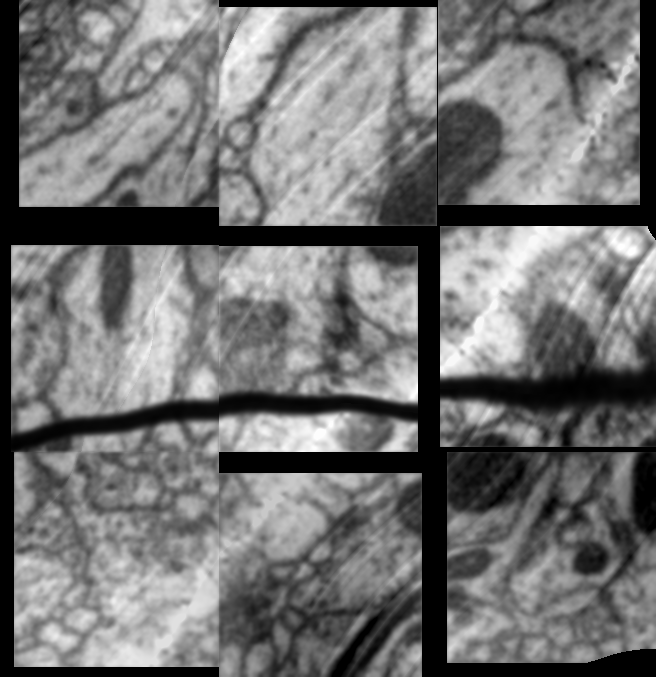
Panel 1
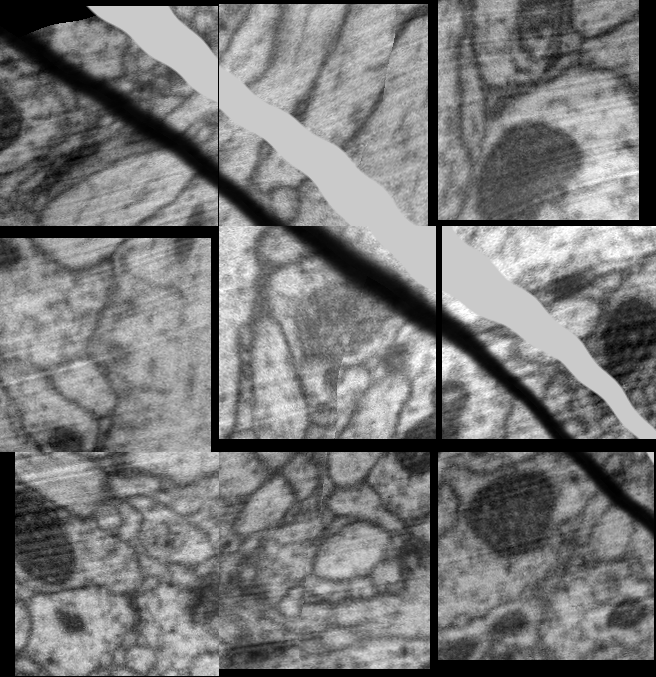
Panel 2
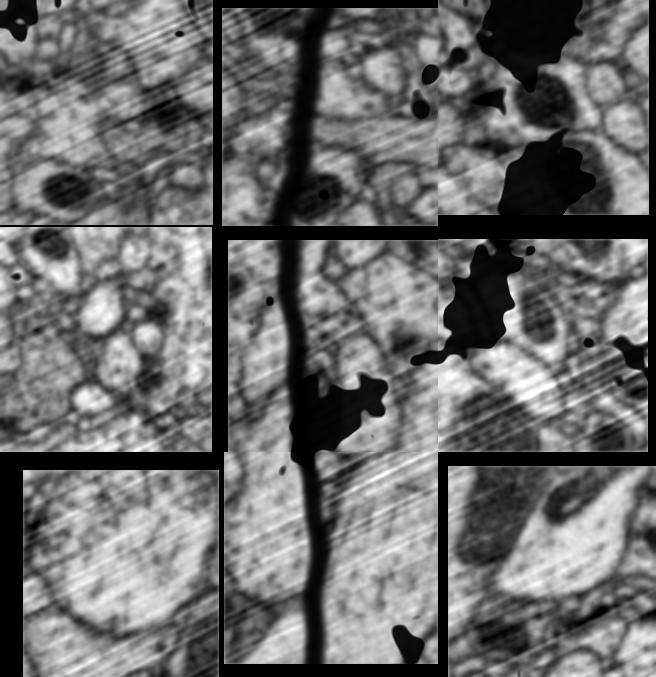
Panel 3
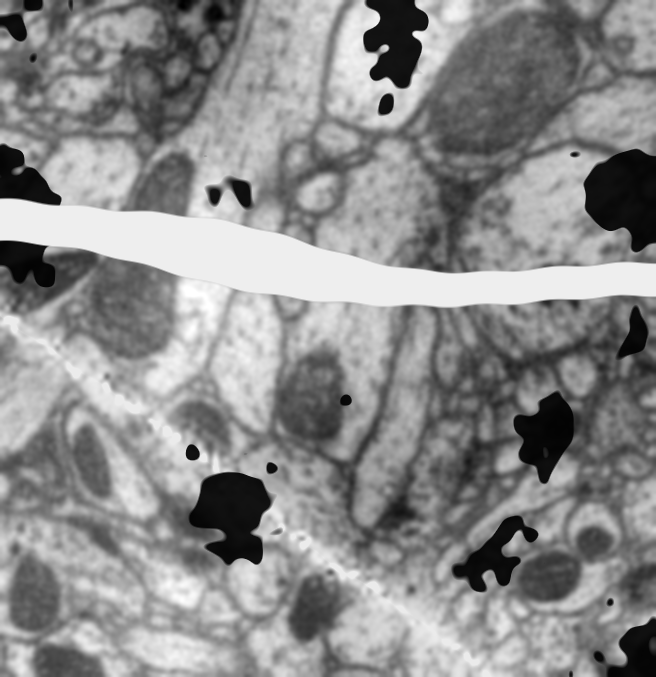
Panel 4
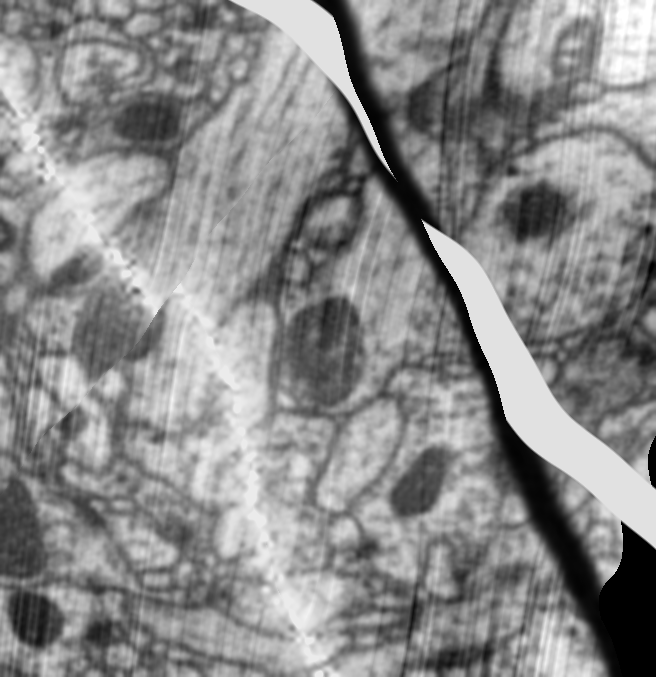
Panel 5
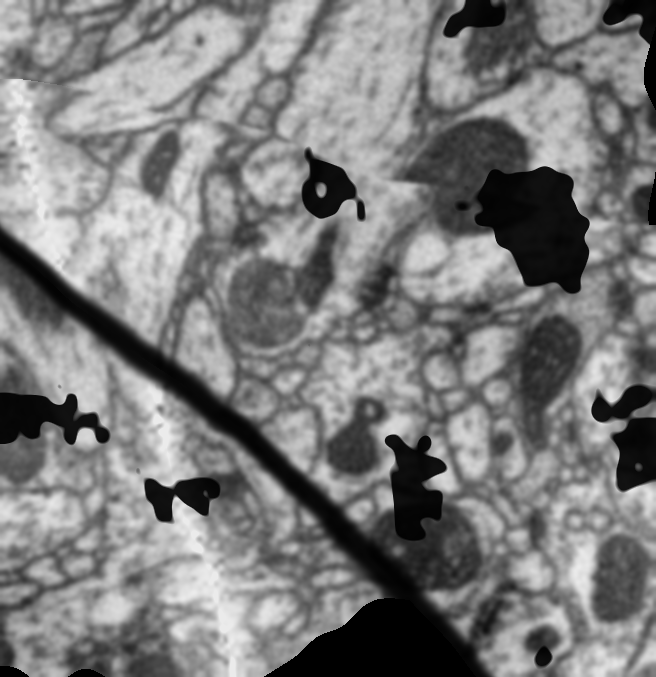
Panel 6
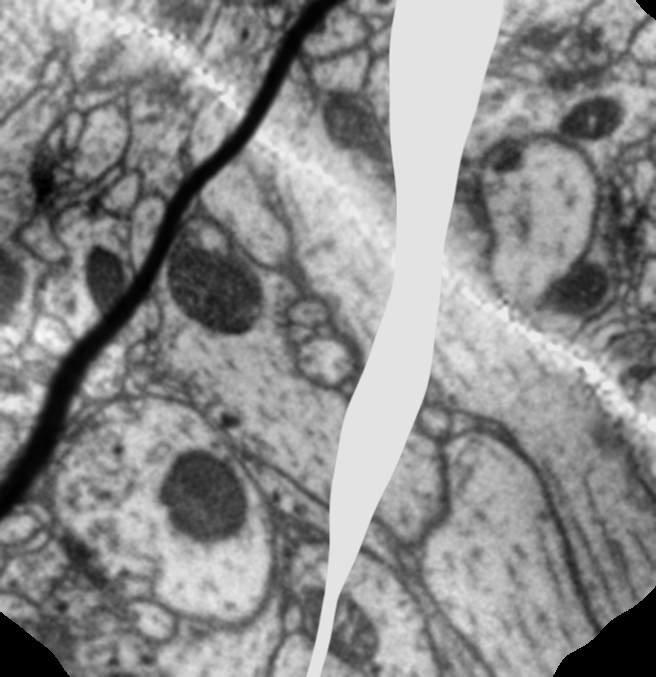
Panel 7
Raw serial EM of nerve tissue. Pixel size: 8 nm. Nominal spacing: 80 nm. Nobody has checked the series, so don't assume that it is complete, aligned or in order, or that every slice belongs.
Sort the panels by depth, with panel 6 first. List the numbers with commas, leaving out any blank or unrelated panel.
6, 1, 2, 7, 5, 3, 4

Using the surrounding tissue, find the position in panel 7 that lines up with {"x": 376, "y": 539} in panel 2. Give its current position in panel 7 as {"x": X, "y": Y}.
{"x": 88, "y": 170}

